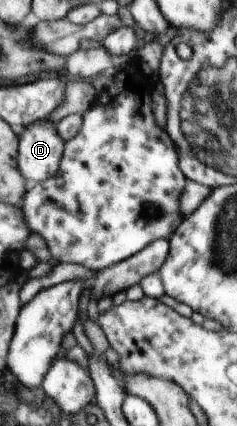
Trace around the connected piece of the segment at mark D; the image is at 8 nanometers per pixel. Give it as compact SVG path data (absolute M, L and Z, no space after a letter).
M51 117L25 127L20 134L19 170L30 188L55 178L59 173L66 141L59 135L56 124Z

